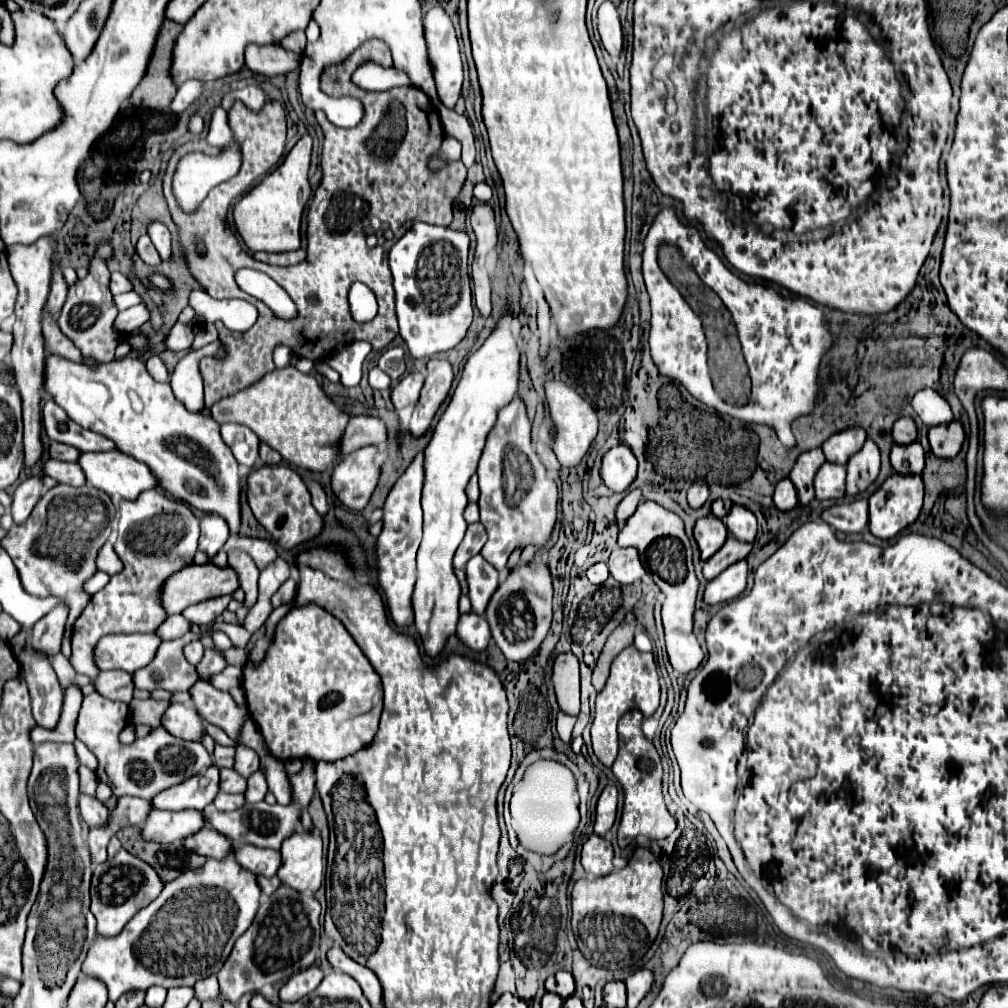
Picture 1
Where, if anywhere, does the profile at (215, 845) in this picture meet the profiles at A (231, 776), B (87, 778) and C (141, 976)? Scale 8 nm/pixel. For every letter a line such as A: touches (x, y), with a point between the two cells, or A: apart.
A: apart
B: apart
C: touches (220, 859)

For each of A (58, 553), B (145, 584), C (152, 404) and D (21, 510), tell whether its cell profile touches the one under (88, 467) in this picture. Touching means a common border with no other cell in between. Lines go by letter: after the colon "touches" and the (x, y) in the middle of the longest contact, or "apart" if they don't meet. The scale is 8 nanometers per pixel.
A: touches (99, 490)
B: touches (140, 494)
C: touches (142, 463)
D: apart

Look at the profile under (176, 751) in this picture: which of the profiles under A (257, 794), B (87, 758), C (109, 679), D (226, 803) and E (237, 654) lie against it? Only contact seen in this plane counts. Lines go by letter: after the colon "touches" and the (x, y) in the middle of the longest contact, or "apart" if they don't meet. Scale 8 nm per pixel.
A: apart
B: touches (90, 751)
C: touches (110, 698)
D: apart
E: apart

